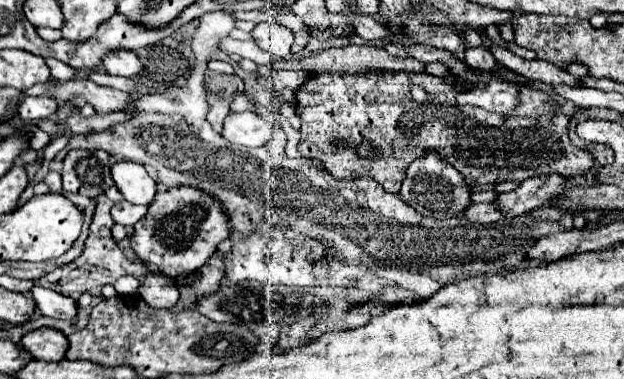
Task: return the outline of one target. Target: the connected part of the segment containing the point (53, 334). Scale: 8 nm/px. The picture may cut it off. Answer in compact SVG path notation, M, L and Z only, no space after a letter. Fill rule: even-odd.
M39 328L23 336L23 348L33 354L35 360L47 360L47 362L59 362L65 358L65 352L69 348L67 336L57 328Z

